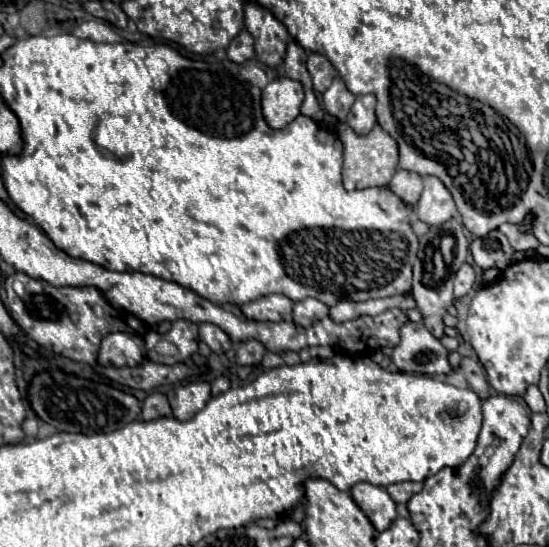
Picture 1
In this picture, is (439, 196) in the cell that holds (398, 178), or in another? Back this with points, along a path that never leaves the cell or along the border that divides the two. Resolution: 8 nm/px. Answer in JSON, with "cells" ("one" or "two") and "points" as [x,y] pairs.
{"cells":"two","points":[[414,208],[417,204],[417,201],[421,198],[423,188],[422,176]]}

